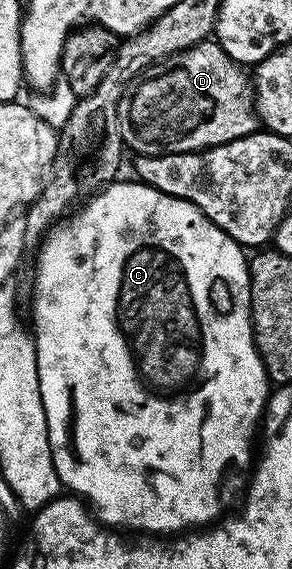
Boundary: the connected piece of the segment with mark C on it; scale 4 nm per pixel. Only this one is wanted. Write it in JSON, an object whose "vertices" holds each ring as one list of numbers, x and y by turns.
{"vertices":[[122,178,115,183,106,185,105,188,95,192,81,205,82,212,75,211,73,214,67,215,65,219,55,224,46,233,37,249,37,251,39,250,38,261,34,264,34,328,32,327,32,335,36,350,36,362,38,363,38,377,40,378,40,398,44,402,44,418,48,422,48,442,52,450,54,469,60,478,63,489,85,501,99,525,111,530,131,528,134,531,131,533,134,534,153,534,158,538,170,538,175,534,182,534,187,530,201,530,221,521,233,509,230,507,234,503,237,505,243,499,252,475,250,447,253,444,255,447,256,433,259,431,260,421,266,411,266,402,270,399,272,385,270,379,266,377,266,367,260,358,258,347,254,345,254,324,250,321,250,266,243,245,238,244,227,232,222,232,220,226,212,223,192,202,188,202,184,198,172,198,152,186,135,182,133,179,130,180]]}

